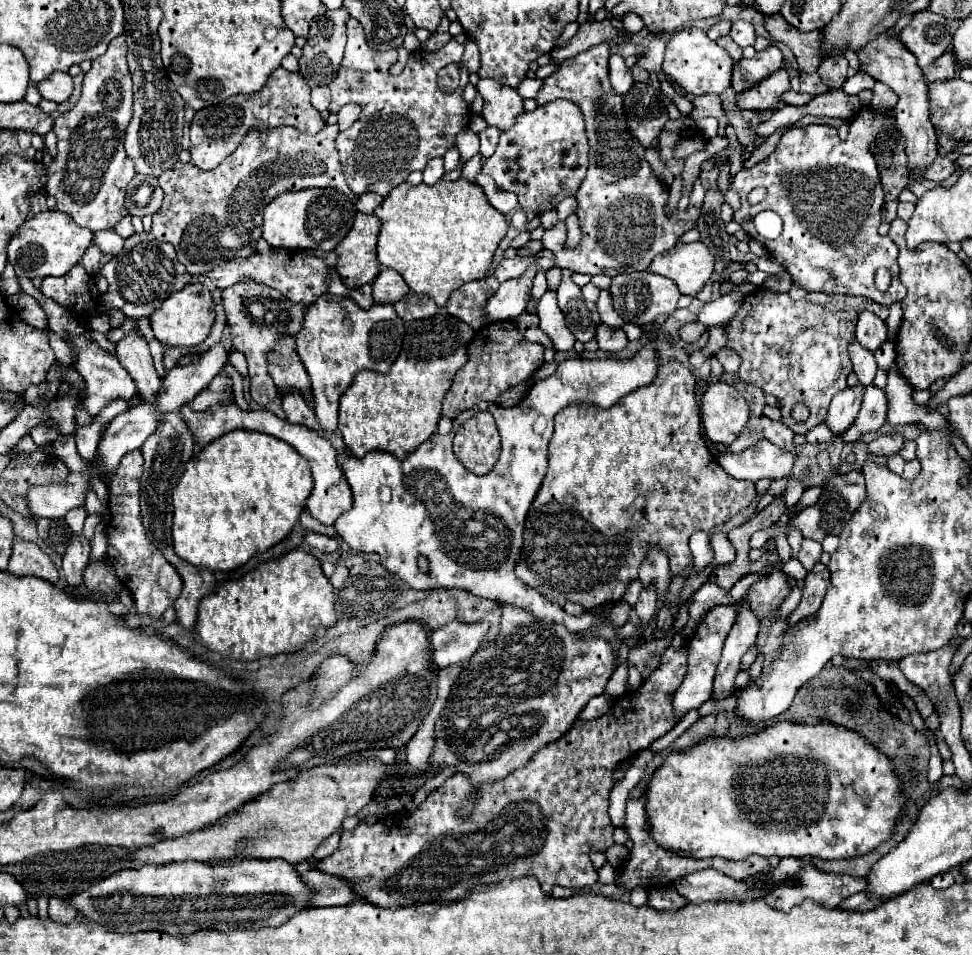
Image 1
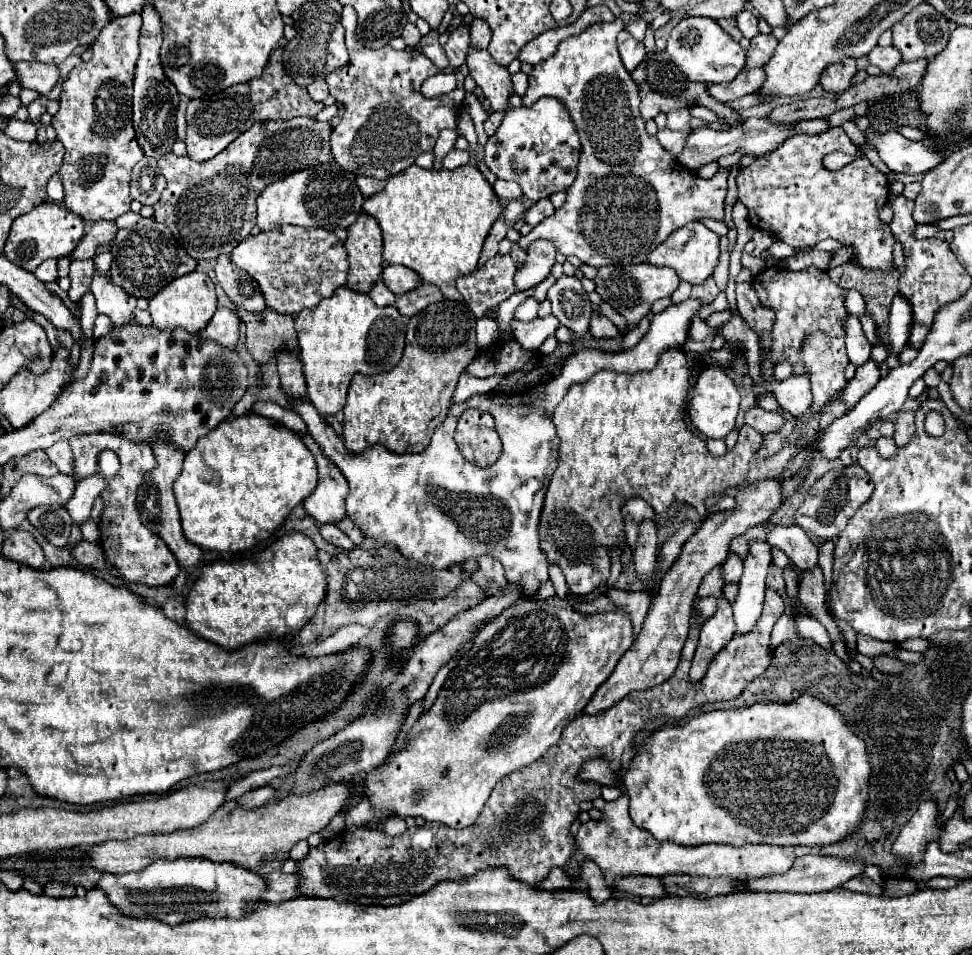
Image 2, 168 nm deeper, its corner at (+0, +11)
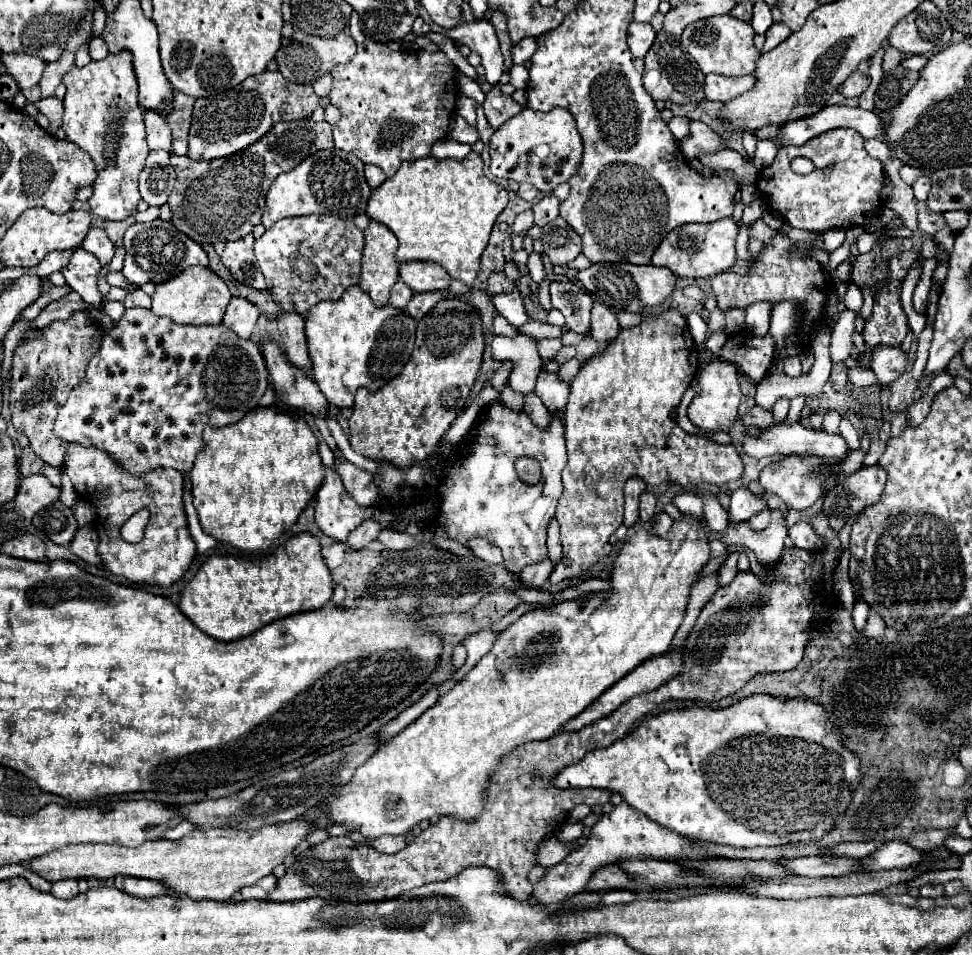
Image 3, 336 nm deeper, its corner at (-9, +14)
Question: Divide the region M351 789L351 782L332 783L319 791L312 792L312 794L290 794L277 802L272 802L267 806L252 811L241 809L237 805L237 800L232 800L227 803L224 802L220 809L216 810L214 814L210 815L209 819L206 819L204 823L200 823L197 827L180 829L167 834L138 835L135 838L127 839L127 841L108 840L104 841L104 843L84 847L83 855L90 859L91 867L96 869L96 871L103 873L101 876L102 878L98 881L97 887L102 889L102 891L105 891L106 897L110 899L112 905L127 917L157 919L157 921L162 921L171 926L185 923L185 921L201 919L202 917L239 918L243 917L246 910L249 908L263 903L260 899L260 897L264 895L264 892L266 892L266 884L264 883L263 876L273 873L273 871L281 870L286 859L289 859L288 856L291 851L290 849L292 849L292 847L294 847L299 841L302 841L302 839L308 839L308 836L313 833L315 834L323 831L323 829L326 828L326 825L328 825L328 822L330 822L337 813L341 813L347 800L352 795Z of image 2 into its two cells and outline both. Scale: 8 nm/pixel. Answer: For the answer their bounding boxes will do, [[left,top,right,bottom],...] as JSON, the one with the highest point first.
[[83,783,352,876],[97,858,266,926]]

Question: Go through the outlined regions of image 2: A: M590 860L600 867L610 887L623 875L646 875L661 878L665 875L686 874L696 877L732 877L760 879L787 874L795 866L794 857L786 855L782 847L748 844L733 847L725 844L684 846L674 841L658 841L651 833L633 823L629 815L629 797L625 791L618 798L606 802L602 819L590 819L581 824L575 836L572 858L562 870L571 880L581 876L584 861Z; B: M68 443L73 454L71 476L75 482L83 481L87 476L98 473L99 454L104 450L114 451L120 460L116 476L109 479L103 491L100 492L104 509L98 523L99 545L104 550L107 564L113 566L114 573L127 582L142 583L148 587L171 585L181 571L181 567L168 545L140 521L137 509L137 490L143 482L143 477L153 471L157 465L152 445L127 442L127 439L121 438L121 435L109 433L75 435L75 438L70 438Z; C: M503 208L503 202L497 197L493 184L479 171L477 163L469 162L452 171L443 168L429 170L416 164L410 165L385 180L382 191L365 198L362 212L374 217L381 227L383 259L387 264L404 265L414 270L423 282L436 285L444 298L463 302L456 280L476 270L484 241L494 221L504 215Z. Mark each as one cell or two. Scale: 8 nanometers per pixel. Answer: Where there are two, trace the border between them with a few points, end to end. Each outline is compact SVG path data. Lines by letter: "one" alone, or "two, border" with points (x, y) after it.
A: one
B: one
C: one

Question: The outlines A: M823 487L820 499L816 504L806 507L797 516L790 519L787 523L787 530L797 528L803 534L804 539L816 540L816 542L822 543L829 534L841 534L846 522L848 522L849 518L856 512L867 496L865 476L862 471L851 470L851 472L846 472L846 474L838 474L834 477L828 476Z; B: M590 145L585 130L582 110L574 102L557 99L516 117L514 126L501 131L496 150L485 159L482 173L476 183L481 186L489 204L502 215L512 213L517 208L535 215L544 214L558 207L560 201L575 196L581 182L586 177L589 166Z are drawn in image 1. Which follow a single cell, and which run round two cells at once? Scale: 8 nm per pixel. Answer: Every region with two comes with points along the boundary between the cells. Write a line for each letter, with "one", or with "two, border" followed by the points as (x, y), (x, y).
A: one
B: two, border (482, 173), (486, 174), (501, 189), (511, 191), (516, 196), (518, 207)

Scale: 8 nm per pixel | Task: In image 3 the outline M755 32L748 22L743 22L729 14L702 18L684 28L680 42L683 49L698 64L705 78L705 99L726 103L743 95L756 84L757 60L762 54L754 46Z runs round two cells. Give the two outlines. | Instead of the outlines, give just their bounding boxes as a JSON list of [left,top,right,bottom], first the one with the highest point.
[[680,14,762,77],[705,74,756,103]]

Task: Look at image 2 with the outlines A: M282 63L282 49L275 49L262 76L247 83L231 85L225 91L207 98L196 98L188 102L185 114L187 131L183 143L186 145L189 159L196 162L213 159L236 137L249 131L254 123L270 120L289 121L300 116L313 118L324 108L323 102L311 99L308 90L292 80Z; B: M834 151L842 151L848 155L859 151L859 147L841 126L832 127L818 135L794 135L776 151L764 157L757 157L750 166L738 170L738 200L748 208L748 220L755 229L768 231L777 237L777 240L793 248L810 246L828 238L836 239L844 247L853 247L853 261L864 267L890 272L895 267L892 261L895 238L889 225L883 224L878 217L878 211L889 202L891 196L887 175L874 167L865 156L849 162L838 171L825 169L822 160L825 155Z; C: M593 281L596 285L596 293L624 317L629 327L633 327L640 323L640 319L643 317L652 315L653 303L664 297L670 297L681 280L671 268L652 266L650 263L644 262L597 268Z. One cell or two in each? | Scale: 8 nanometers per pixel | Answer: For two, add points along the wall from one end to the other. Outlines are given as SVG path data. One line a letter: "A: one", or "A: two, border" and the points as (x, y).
A: one
B: one
C: one

